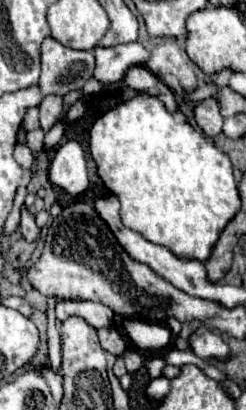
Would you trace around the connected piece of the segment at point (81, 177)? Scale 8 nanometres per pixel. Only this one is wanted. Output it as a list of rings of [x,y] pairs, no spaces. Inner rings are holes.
[[[68,140],[56,150],[50,162],[48,178],[52,184],[64,188],[72,196],[78,196],[88,188],[86,160],[79,142]]]

